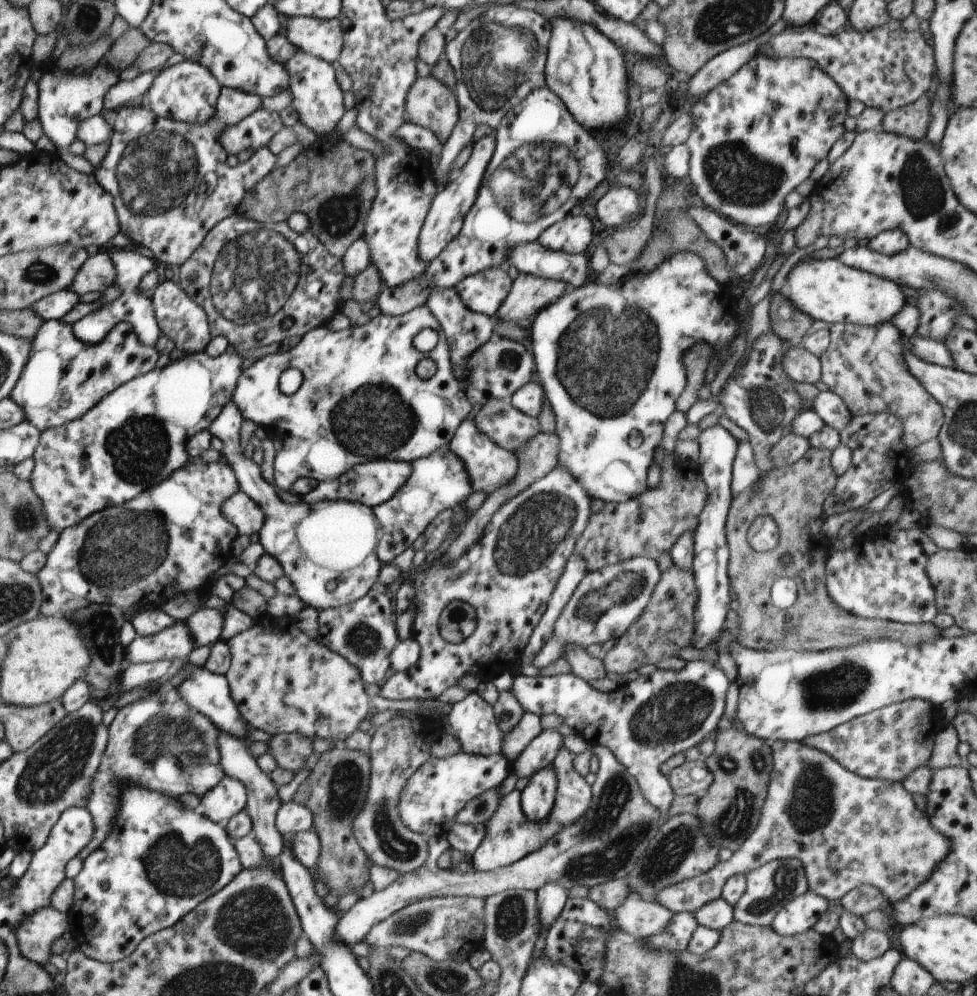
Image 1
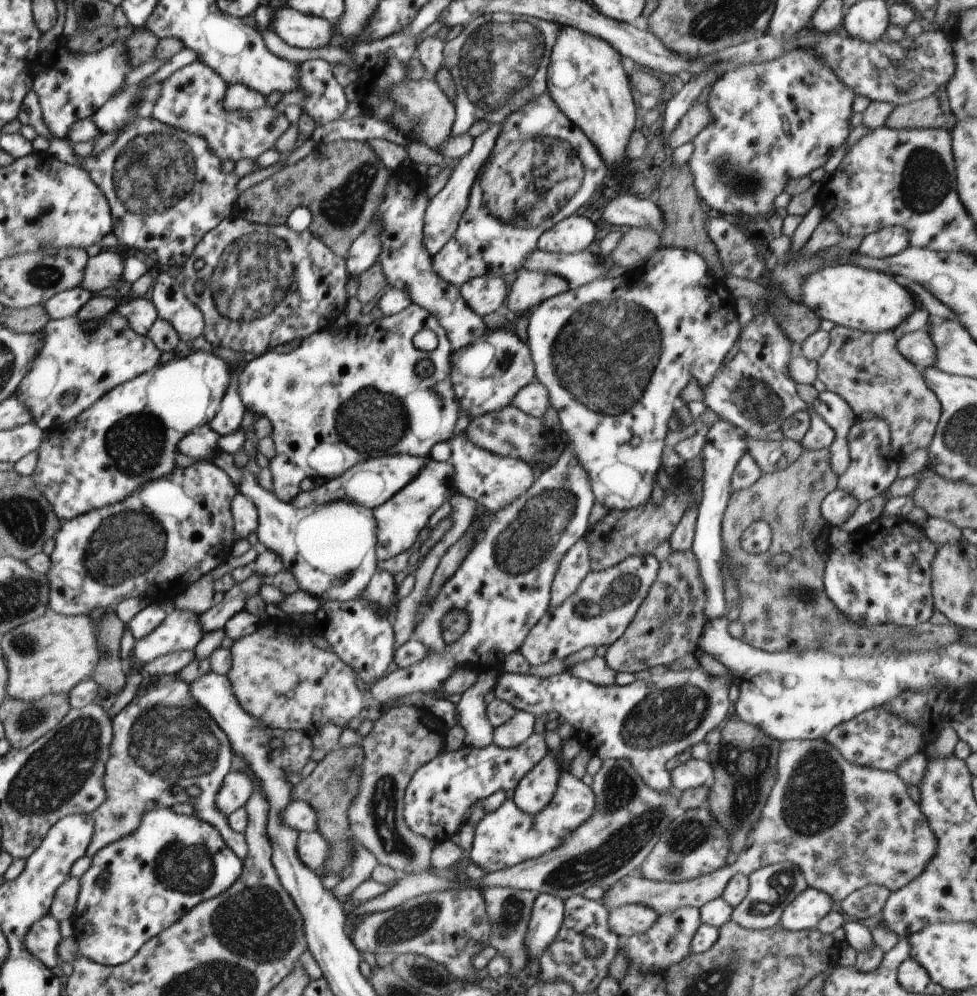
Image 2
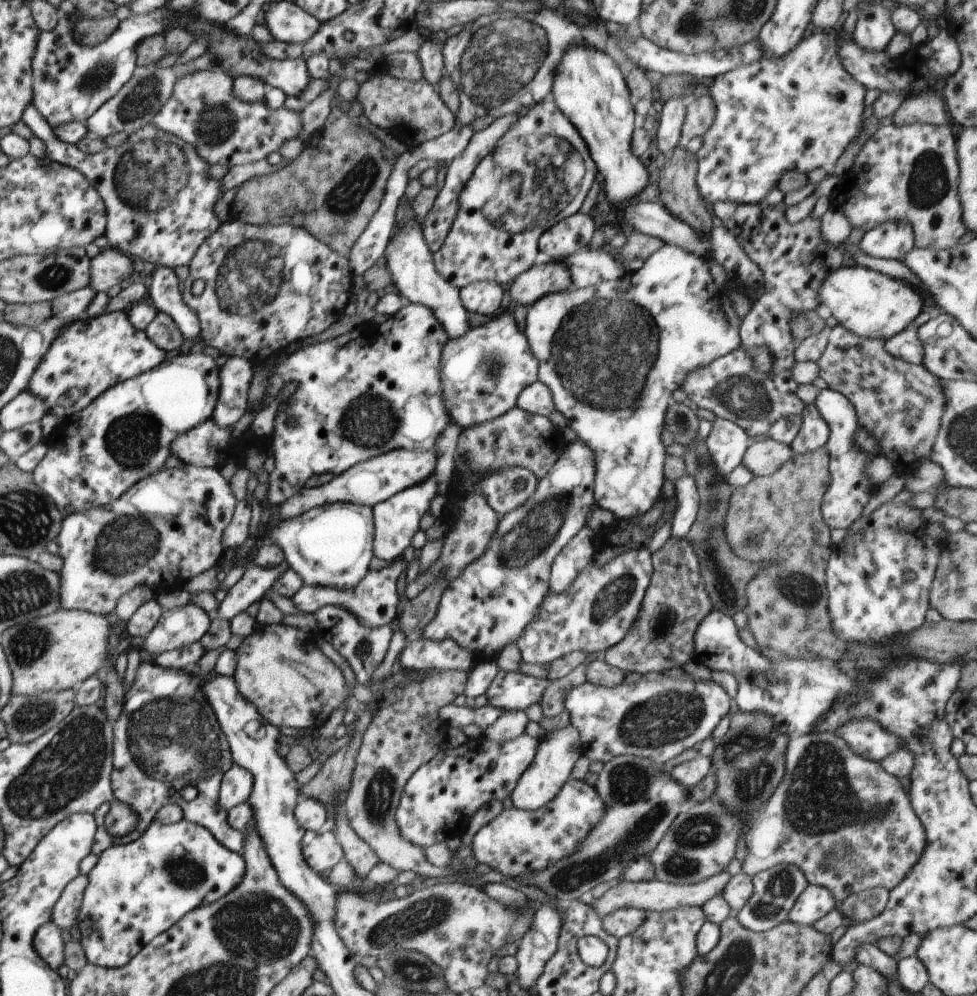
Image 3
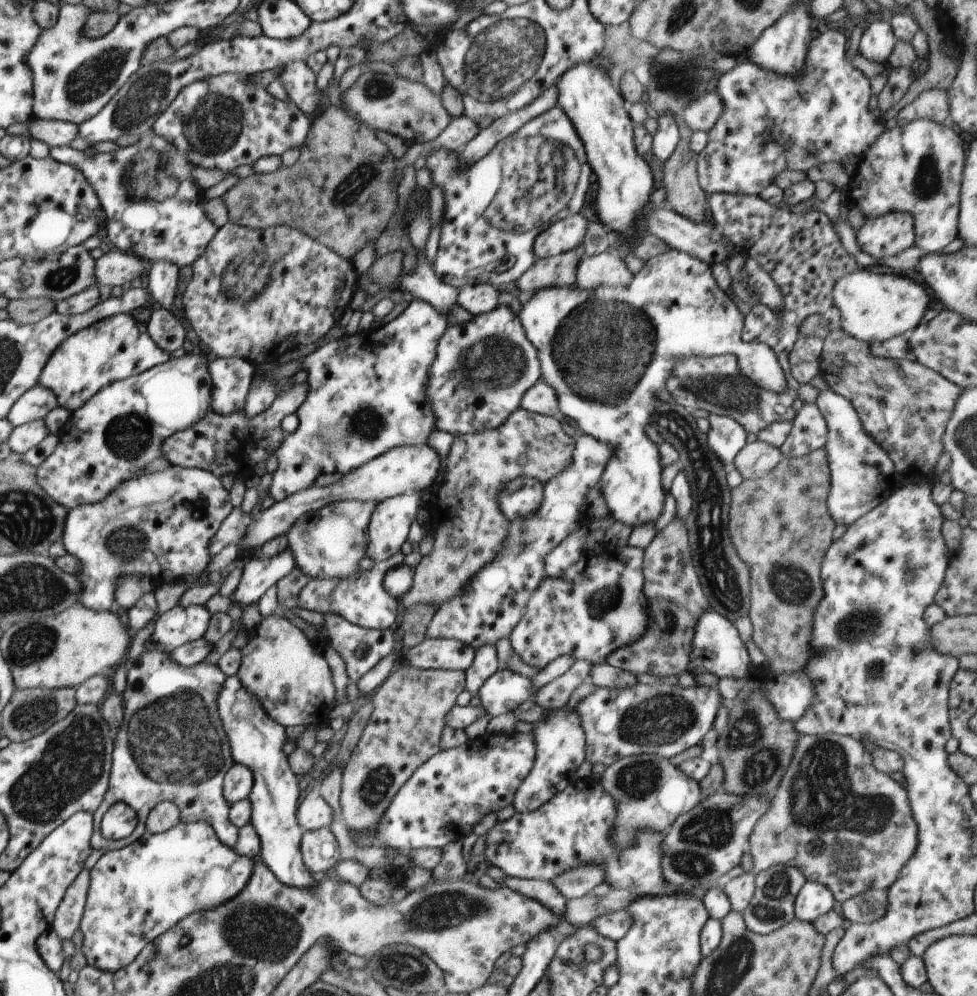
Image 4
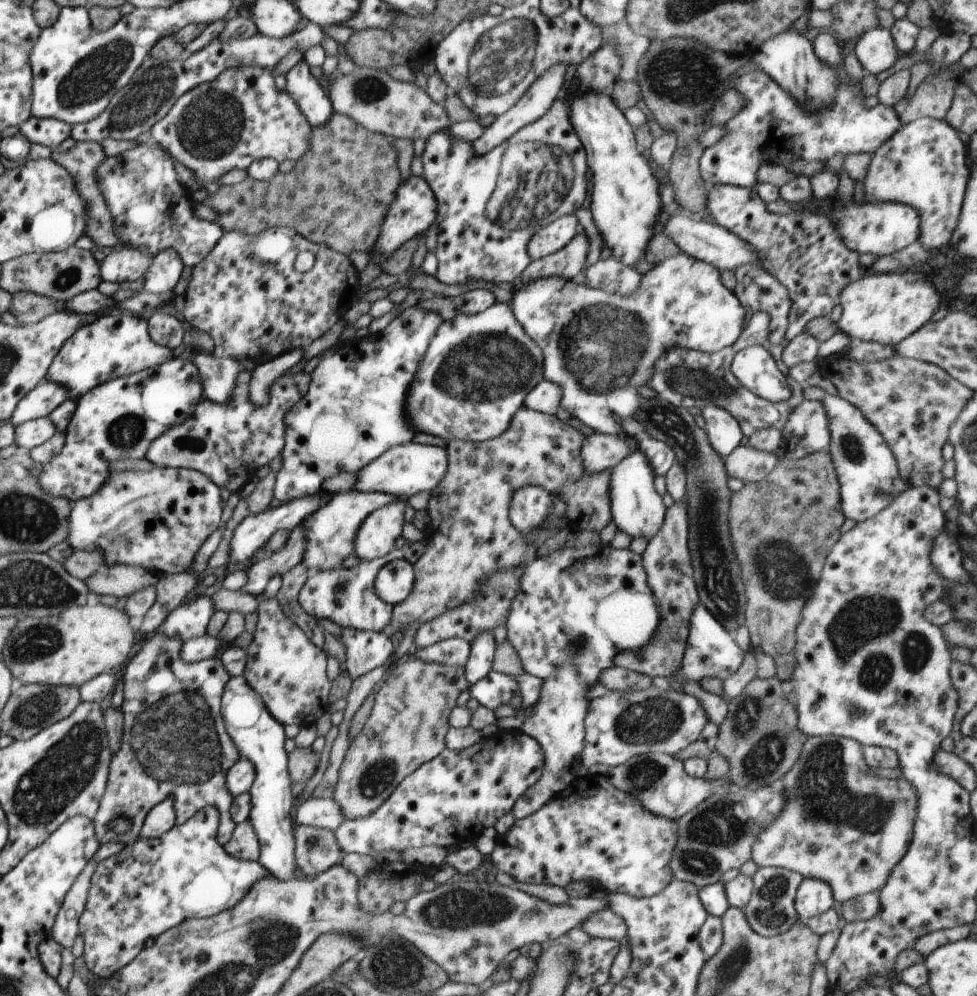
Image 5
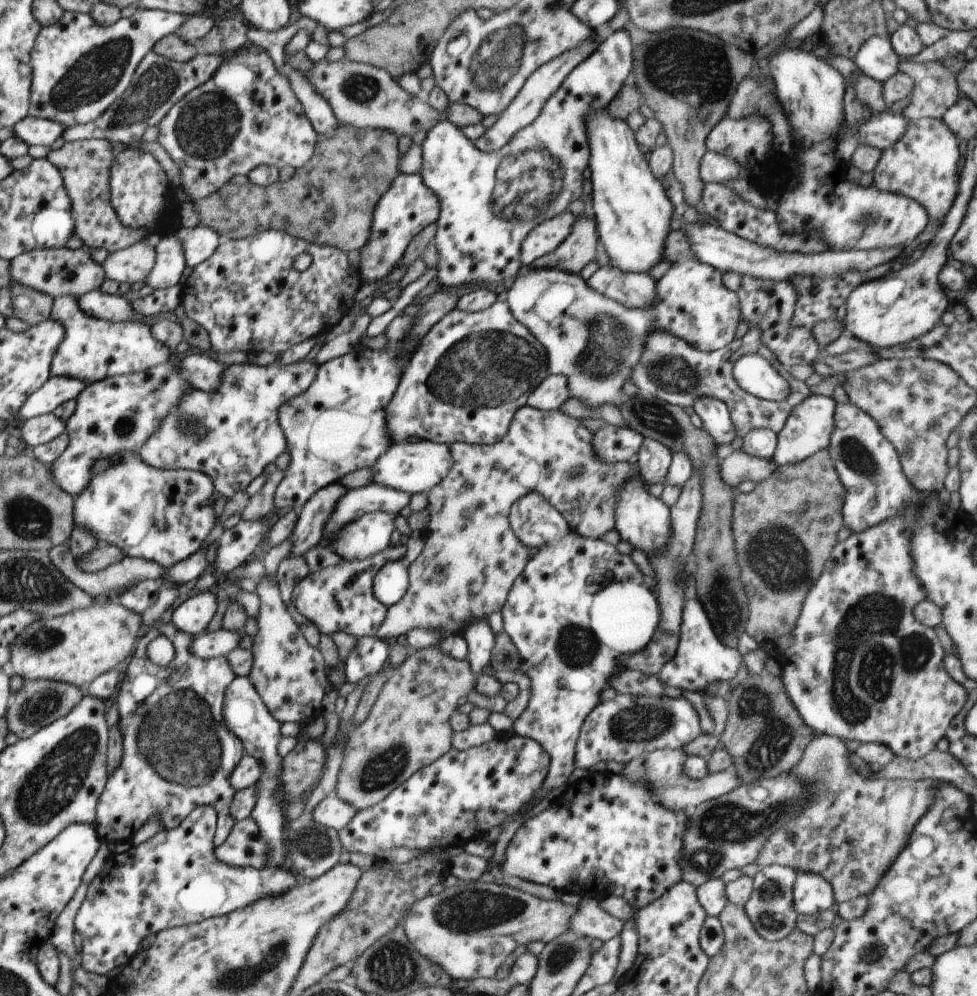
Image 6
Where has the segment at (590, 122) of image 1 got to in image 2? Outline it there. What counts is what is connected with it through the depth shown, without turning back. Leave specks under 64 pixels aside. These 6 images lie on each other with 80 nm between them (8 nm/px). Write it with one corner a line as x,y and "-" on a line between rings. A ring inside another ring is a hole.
562,25
547,69
547,93
568,120
586,132
612,172
629,167
624,152
630,134
638,127
634,91
622,63
623,57
605,39

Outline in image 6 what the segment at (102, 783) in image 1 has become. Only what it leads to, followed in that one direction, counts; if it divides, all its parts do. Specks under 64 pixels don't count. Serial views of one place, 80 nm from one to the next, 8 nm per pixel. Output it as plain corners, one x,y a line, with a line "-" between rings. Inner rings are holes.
158,622
154,624
152,628
146,630
140,635
138,639
137,652
131,658
127,669
124,672
123,678
118,686
118,692
116,693
115,703
118,706
118,722
117,727
121,730
123,736
123,755
121,758
120,766
112,773
112,776
108,778
108,784
105,786
104,792
100,796
100,802
97,805
96,821
94,824
97,834
100,836
100,841
107,842
108,845
114,845
116,841
124,842
130,841
133,834
140,830
140,827
150,818
158,817
161,821
162,829
170,830
177,827
182,820
184,820
196,807
211,806
217,812
217,827
215,836
213,838
215,846
226,842
226,838
230,834
230,831
235,825
235,818
230,814
230,807
235,795
235,790
229,781
230,775
234,770
234,767
238,764
238,761
244,754
243,744
239,738
228,730
223,719
223,702
225,699
226,689
228,685
235,679
234,671
231,669
230,663
226,657
212,657
211,659
201,659
194,656
190,652
190,645
193,641
193,637
181,630
178,630
171,622
-
157,636
168,637
175,648
175,655
172,662
168,666
159,667
155,665
146,656
146,647
148,643

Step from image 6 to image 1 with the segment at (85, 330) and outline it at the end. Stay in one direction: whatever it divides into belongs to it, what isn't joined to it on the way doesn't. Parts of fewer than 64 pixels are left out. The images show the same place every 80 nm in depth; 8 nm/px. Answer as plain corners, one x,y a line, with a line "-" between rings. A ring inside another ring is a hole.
50,320
42,324
32,342
33,353
10,398
24,410
25,421
40,432
85,417
114,390
155,369
160,356
158,347
142,344
126,322
114,326
102,342
90,344
77,338
73,325

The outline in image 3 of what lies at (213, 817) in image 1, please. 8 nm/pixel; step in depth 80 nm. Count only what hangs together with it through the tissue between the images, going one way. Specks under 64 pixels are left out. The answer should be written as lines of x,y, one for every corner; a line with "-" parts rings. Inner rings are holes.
234,764
223,776
218,796
218,806
228,812
231,808
248,802
253,784
253,776
250,771

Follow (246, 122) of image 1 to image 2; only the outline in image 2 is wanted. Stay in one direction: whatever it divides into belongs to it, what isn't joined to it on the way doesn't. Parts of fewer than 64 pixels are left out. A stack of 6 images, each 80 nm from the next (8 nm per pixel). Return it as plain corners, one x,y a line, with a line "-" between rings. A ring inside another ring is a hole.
195,61
176,70
172,76
162,82
160,96
152,108
152,117
166,126
184,130
206,138
210,150
220,156
220,161
232,160
237,163
241,158
256,158
271,150
274,142
288,130
291,123
284,112
270,107
258,108
250,112
228,112
222,106
228,85
214,70
202,61

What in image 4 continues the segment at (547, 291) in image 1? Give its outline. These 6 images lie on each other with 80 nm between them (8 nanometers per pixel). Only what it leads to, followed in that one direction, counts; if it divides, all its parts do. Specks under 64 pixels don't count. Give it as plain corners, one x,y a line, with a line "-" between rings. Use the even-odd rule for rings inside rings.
578,247
536,262
517,280
517,291
522,299
548,287
574,287
577,282

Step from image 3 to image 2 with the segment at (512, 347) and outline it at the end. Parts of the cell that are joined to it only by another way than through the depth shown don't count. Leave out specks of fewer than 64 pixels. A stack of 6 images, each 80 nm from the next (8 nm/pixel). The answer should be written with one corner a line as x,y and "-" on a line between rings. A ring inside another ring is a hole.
505,328
488,329
482,338
470,342
470,346
455,350
450,356
450,365
454,394
462,411
467,412
466,416
471,419
511,407
514,396
536,380
535,365
529,347
515,332

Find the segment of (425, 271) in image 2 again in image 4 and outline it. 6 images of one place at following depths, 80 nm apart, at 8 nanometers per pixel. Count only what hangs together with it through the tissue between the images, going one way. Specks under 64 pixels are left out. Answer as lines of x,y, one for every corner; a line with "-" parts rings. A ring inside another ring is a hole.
417,251
416,269
400,276
398,284
407,298
422,300
431,304
436,311
448,320
450,306
457,303
458,289
445,283
425,260
425,252

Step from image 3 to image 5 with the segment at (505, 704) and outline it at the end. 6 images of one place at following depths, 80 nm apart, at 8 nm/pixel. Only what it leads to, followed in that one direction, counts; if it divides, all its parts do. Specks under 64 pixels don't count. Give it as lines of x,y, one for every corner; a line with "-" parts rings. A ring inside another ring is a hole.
492,670
470,688
471,696
493,711
501,704
509,704
516,692
520,691
514,678

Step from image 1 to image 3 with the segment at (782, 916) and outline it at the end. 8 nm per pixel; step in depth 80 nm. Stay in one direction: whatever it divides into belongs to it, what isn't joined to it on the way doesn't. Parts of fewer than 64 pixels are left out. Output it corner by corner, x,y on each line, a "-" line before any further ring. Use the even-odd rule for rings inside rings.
809,885
788,912
788,922
798,926
813,926
833,909
835,909
835,899
832,894
826,888

